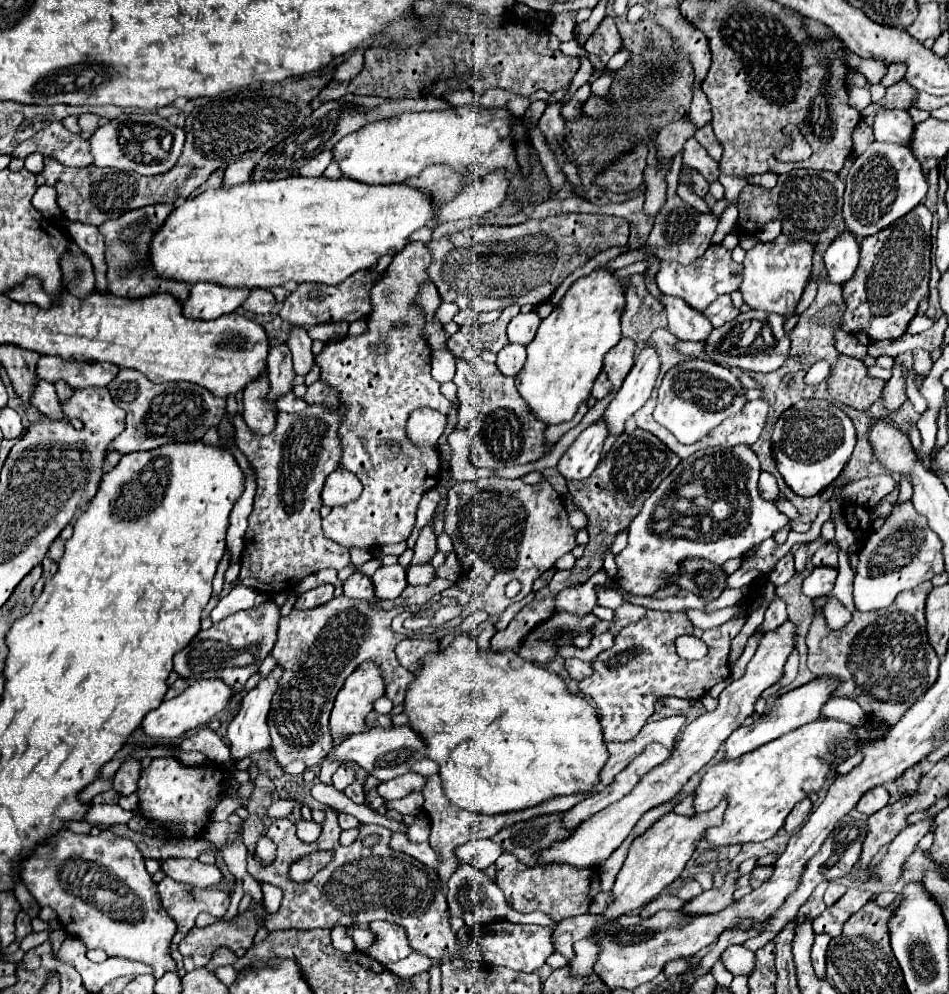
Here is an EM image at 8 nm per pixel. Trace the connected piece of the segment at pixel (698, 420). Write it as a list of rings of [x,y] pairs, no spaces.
[[[689,359],[689,363],[681,363],[681,367],[673,367],[673,371],[665,373],[659,385],[653,419],[669,429],[681,443],[695,443],[725,417],[741,411],[743,405],[743,389],[727,367],[719,367],[717,363],[703,359]]]

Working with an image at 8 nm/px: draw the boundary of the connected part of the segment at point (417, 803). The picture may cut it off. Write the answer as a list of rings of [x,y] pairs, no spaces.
[[[415,791],[415,793],[411,793],[399,801],[385,803],[385,807],[393,809],[401,815],[417,815],[417,813],[421,813],[421,807],[423,807],[423,795],[421,795],[421,791]]]

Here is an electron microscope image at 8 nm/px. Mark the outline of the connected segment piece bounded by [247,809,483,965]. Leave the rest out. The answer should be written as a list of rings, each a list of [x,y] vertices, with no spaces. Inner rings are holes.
[[[327,809],[327,819],[323,823],[323,833],[315,843],[303,843],[295,835],[295,823],[285,823],[285,819],[277,819],[267,829],[267,837],[277,845],[277,859],[273,865],[263,867],[255,853],[247,853],[247,871],[255,881],[267,881],[275,887],[283,889],[283,903],[277,915],[265,917],[265,927],[269,931],[275,929],[317,929],[317,927],[351,927],[357,923],[371,923],[375,919],[393,921],[405,927],[409,935],[409,945],[413,951],[427,955],[431,959],[465,959],[481,965],[481,947],[477,943],[469,943],[461,947],[457,935],[449,925],[449,909],[445,895],[441,891],[441,881],[435,869],[425,867],[417,859],[397,853],[389,849],[391,831],[381,825],[365,825],[365,833],[349,847],[339,845],[339,823],[337,813]],[[367,835],[379,835],[379,841],[371,847],[365,847]],[[331,849],[333,859],[315,873],[307,883],[293,883],[289,877],[289,867],[311,855],[315,851]]]

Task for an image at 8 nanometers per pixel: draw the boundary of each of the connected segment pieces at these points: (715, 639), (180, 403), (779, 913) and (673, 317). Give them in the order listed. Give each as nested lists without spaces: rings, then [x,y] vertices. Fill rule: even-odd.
[[[757,579],[751,591],[737,603],[741,607],[741,617],[733,619],[711,631],[701,631],[686,617],[686,612],[647,611],[637,623],[629,623],[615,635],[615,645],[597,659],[591,661],[593,673],[579,681],[579,691],[591,697],[601,713],[601,725],[605,731],[605,741],[629,741],[633,739],[647,717],[655,711],[655,701],[659,697],[681,697],[681,699],[701,699],[709,693],[713,685],[729,677],[729,645],[739,633],[747,619],[747,605],[759,593],[761,579]],[[681,635],[695,635],[707,647],[707,655],[699,661],[685,661],[675,653],[675,639]]]
[[[121,369],[117,377],[109,381],[107,389],[111,399],[127,413],[125,431],[111,443],[111,449],[121,455],[157,449],[167,443],[195,443],[203,439],[211,427],[219,427],[227,413],[227,399],[217,399],[203,387],[185,381],[155,385],[145,375],[131,369]]]
[[[845,815],[845,817],[837,823],[837,827],[833,829],[833,833],[825,839],[825,843],[821,845],[821,849],[819,849],[819,851],[813,855],[813,859],[809,859],[809,863],[805,865],[805,871],[803,871],[803,875],[801,875],[801,883],[799,883],[797,891],[795,891],[793,895],[789,895],[789,899],[785,899],[783,907],[777,909],[777,911],[771,915],[769,923],[761,929],[761,933],[759,933],[757,937],[753,937],[753,939],[747,939],[747,941],[743,943],[743,947],[749,949],[749,951],[753,951],[753,953],[755,953],[757,949],[765,947],[765,943],[769,943],[769,941],[775,939],[775,935],[785,927],[785,923],[789,923],[789,921],[793,921],[793,919],[797,917],[799,907],[809,899],[809,895],[813,893],[813,889],[815,889],[821,881],[833,881],[833,879],[839,879],[839,877],[849,875],[851,869],[855,867],[855,863],[859,861],[861,843],[863,843],[865,835],[867,835],[865,823],[863,823],[863,821],[857,821],[857,819],[849,817],[849,815]]]
[[[663,295],[663,307],[669,319],[669,331],[677,339],[687,339],[687,341],[705,341],[711,333],[711,323],[703,317],[703,313],[691,309],[685,305],[685,301],[677,297],[665,297]]]

